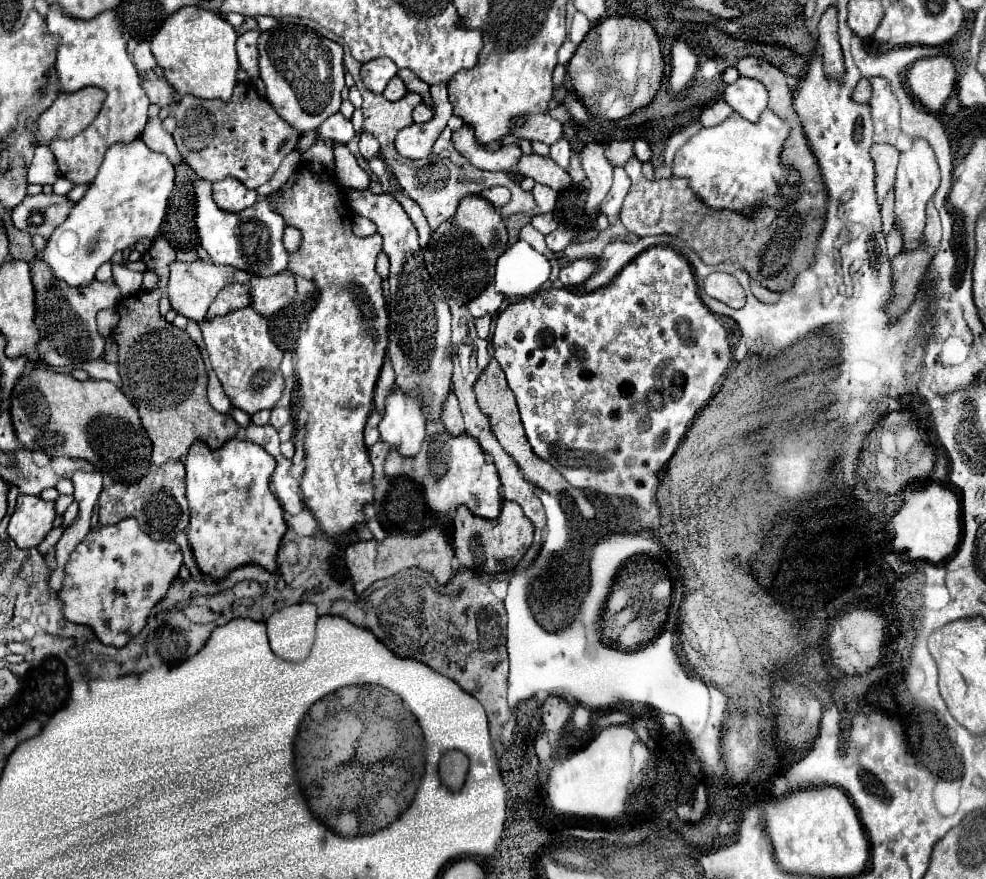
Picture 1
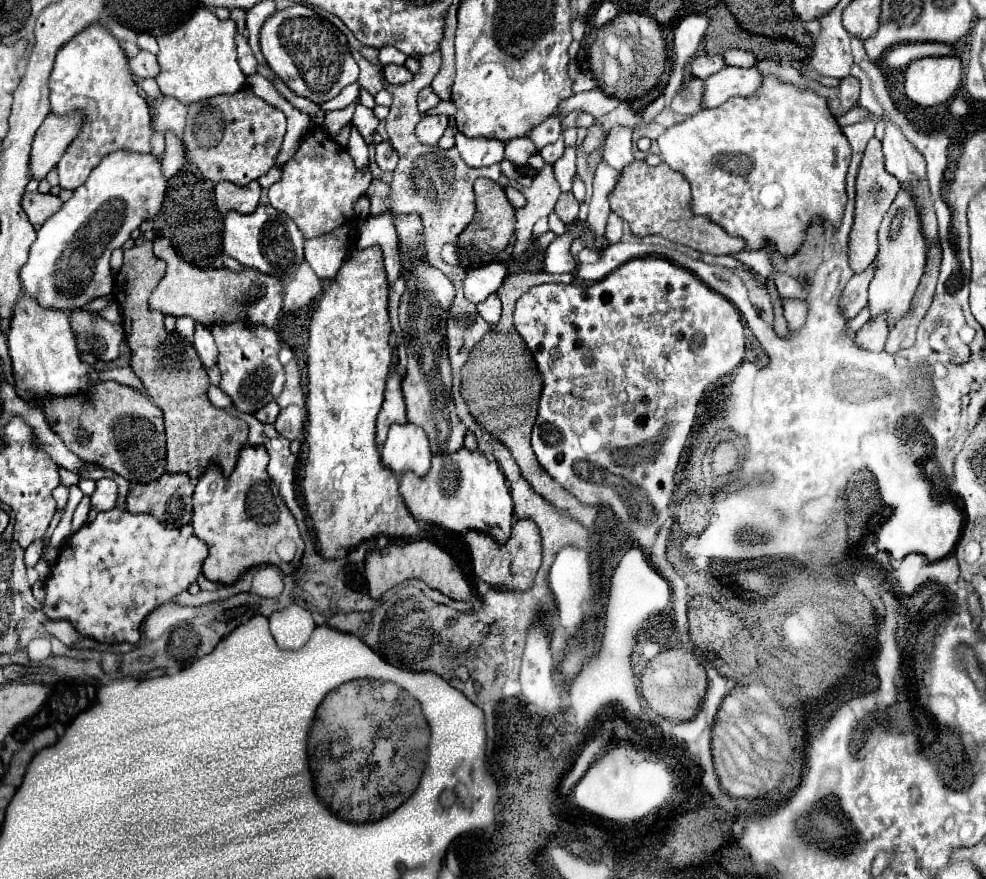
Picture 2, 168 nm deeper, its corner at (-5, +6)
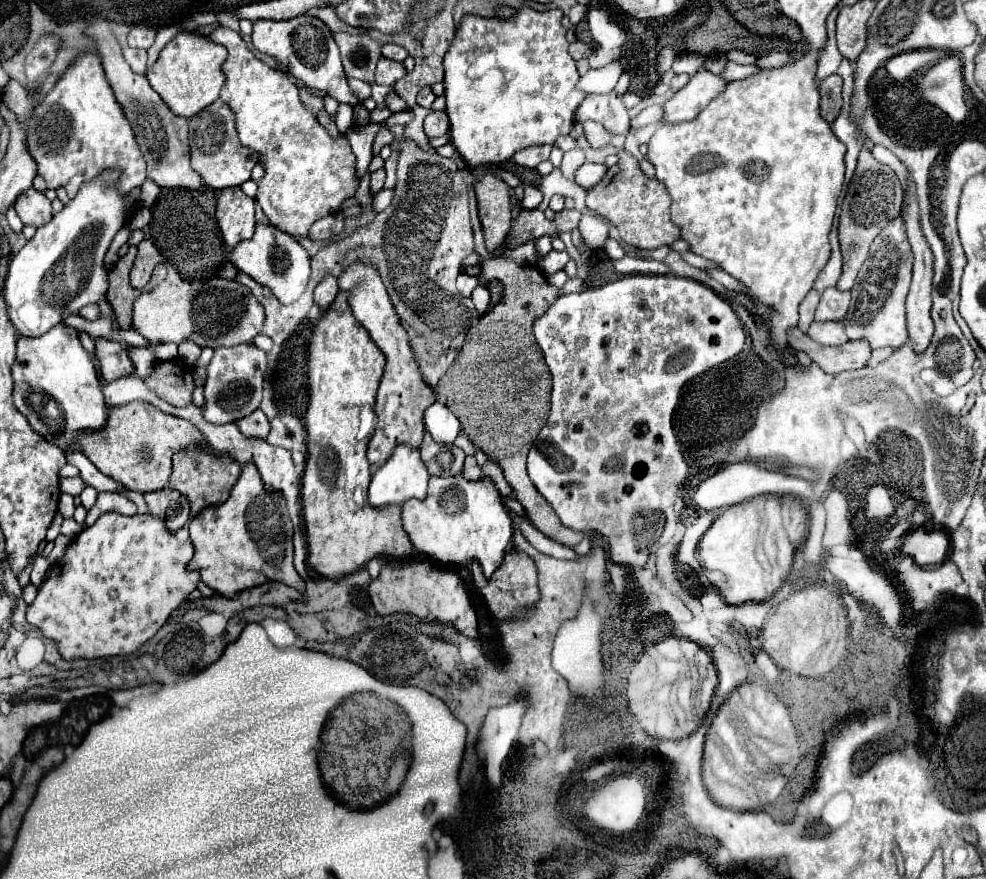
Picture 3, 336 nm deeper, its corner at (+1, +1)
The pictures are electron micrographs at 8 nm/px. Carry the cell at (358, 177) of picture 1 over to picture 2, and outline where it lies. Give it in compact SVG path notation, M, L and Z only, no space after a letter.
M358 100L354 104L350 104L348 108L344 110L332 110L332 112L326 112L326 120L324 120L324 128L326 128L326 134L336 140L336 136L340 134L340 130L352 122L352 114L354 114L354 106L358 104Z

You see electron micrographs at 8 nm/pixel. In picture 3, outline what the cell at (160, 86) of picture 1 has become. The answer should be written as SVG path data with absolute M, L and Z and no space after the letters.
M126 47L124 49L124 57L126 61L130 63L132 71L136 73L146 73L146 49L132 49L132 47Z

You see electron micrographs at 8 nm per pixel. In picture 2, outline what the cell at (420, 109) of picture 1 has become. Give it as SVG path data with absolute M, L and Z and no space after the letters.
M424 88L420 94L418 94L418 108L422 114L426 114L428 110L432 110L434 106L438 106L440 98L430 90L430 88Z

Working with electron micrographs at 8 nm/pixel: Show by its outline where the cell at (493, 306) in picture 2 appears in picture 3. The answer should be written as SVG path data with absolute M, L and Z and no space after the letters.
M478 285L474 291L472 291L472 301L476 305L476 309L482 313L486 313L488 305L490 305L490 291L484 287L484 285Z

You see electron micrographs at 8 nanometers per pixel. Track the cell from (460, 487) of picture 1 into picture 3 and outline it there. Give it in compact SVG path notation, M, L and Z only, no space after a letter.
M432 477L428 497L424 501L410 499L402 507L404 531L408 533L414 549L438 563L470 563L478 561L484 569L486 579L504 561L506 549L512 543L514 525L506 513L494 483L484 477L480 483L458 477Z

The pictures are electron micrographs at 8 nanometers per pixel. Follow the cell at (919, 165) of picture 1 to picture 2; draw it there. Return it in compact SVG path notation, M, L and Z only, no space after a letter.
M900 186L896 200L892 202L888 214L882 220L878 242L880 242L880 250L876 256L878 264L876 276L868 290L868 304L872 308L872 316L886 314L888 324L894 326L910 308L910 300L924 272L928 252L928 248L924 246L924 234L920 234L920 218L916 218L916 206L912 206L912 194L908 194L904 186Z

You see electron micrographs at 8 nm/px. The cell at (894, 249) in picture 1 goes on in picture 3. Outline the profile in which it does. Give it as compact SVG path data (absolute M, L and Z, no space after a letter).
M812 323L808 335L822 345L842 345L848 341L842 323Z

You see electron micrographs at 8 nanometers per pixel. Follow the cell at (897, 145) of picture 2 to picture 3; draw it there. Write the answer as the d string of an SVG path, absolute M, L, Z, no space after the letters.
M910 183L910 191L906 197L906 233L908 233L908 241L912 245L912 253L914 253L914 275L912 275L912 287L906 299L906 311L908 311L908 329L910 329L910 341L914 343L914 351L916 353L924 353L926 347L930 345L932 333L934 333L934 323L930 317L930 291L932 291L932 265L934 265L934 255L920 231L920 223L918 223L918 201L916 201L916 193L914 193L914 183Z

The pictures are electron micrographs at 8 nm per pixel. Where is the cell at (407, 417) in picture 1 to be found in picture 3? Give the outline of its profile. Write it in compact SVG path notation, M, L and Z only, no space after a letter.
M398 445L392 453L392 457L374 473L368 489L368 503L376 509L384 509L388 505L398 505L402 507L404 501L408 499L426 499L426 489L428 489L428 469L424 461L420 459L420 451L408 447L408 445Z

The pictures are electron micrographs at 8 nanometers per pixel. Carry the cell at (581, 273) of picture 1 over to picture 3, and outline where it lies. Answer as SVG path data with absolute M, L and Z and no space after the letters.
M550 251L550 255L546 255L546 257L538 263L538 267L540 267L546 275L552 275L552 273L564 269L566 263L568 263L568 259L570 259L568 251Z

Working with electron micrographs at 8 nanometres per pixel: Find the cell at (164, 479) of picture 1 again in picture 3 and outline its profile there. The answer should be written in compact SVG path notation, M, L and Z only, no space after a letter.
M166 487L160 491L144 493L144 499L148 503L150 515L164 521L164 525L174 533L186 525L190 519L190 503L182 493Z

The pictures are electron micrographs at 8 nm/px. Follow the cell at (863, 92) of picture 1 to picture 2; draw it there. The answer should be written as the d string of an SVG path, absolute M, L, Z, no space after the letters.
M846 76L838 88L826 88L816 80L810 80L810 90L828 102L828 108L834 116L842 116L858 104L860 80L854 76Z

